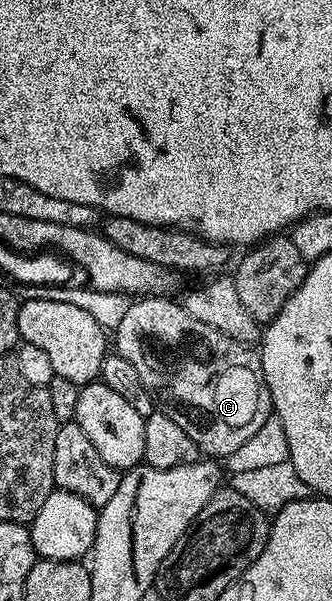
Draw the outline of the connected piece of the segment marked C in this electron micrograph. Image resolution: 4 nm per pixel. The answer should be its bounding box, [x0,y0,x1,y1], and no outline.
[115,296,273,460]

